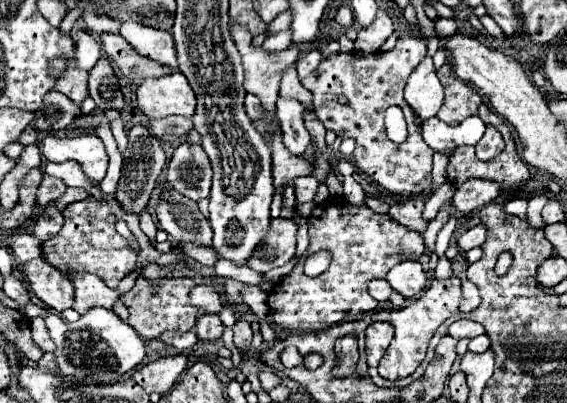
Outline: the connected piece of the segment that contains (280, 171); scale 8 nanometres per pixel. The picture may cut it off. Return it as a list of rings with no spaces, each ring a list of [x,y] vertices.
[[[279,130],[271,142],[271,150],[273,150],[273,186],[275,186],[275,192],[283,192],[283,188],[299,176],[309,176],[311,162],[307,158],[301,158],[301,156],[291,156],[291,152],[287,152],[287,148],[281,144]]]

